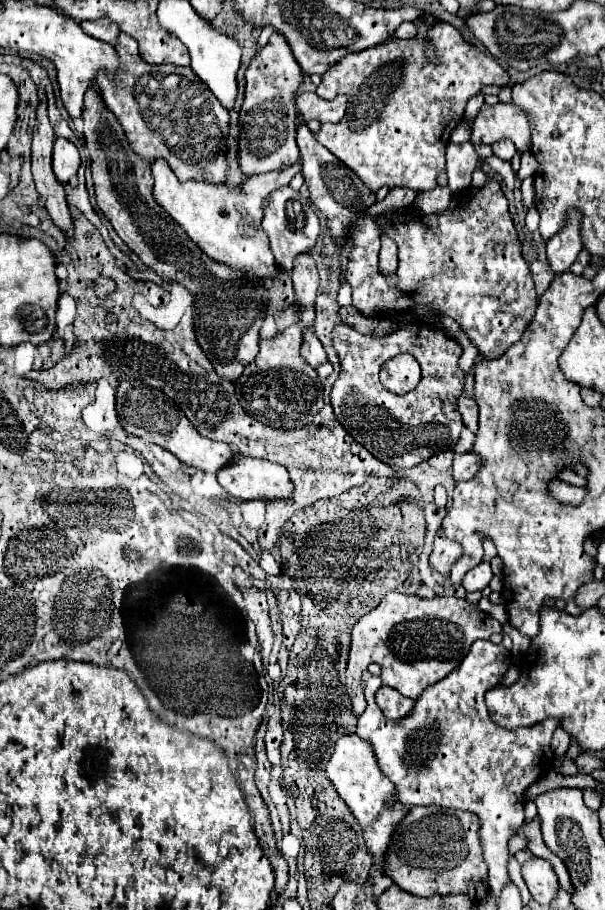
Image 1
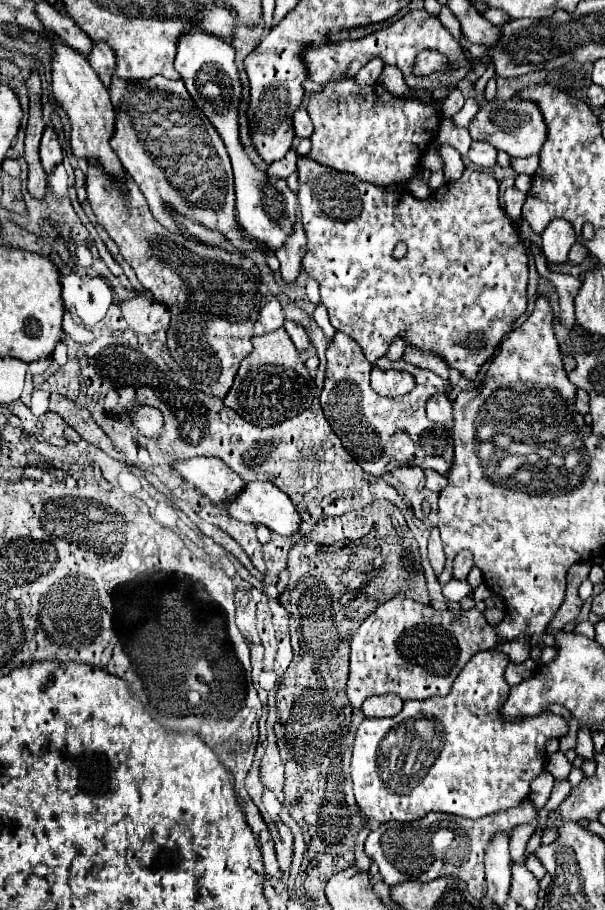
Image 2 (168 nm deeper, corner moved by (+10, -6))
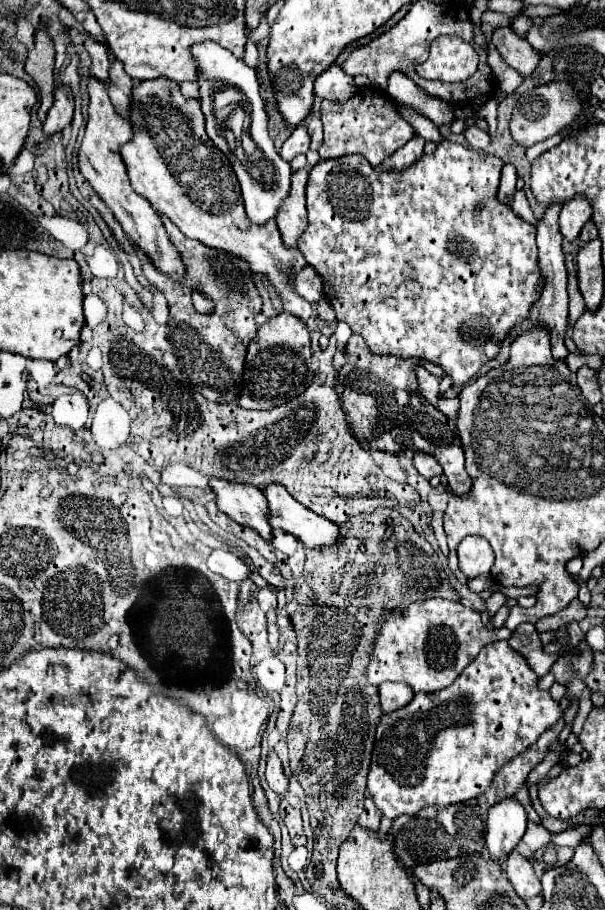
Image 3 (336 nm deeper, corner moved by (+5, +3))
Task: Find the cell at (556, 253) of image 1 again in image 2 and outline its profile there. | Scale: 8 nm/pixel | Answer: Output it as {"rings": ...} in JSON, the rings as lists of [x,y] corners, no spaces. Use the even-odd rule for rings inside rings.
{"rings":[[[556,218],[542,232],[542,252],[548,264],[564,264],[572,244],[576,242],[574,228],[568,220]]]}

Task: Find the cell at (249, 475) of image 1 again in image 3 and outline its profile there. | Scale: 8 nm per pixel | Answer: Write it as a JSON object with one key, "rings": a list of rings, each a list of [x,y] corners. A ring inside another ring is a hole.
{"rings":[[[267,485],[263,493],[269,501],[269,511],[271,511],[269,523],[273,529],[283,529],[299,537],[307,549],[329,547],[329,543],[337,541],[339,525],[303,507],[287,493],[285,487]]]}

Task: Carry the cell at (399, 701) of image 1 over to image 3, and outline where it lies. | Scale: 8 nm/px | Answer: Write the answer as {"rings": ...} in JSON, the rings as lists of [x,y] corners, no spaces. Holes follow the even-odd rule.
{"rings":[[[381,683],[379,685],[383,713],[393,713],[405,707],[413,699],[413,695],[415,695],[413,689],[409,689],[405,683]]]}

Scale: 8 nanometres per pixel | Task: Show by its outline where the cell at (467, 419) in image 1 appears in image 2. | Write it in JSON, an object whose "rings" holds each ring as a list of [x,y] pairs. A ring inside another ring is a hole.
{"rings":[[[436,394],[428,400],[426,406],[428,418],[438,424],[452,424],[452,400],[446,394]]]}

